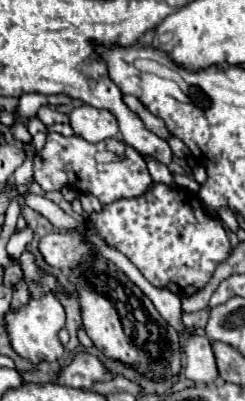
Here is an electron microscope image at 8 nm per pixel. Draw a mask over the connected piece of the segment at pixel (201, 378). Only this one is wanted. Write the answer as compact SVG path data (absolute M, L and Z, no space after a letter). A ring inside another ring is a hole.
M192 336L184 346L186 368L184 374L196 384L212 384L218 380L218 366L212 344L206 336Z

